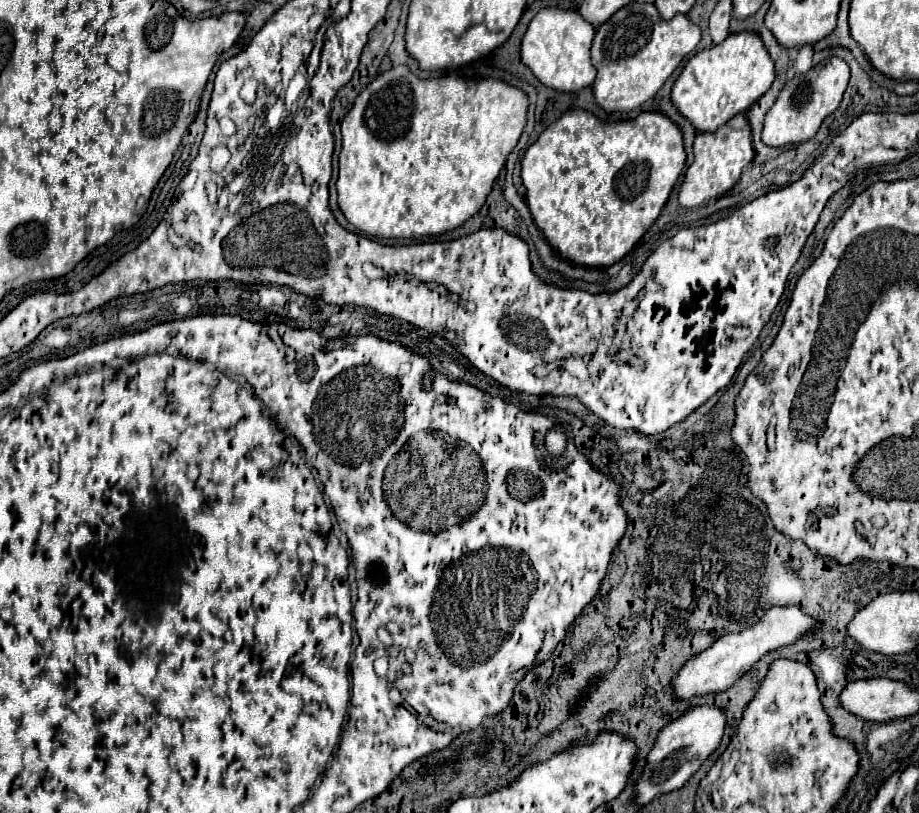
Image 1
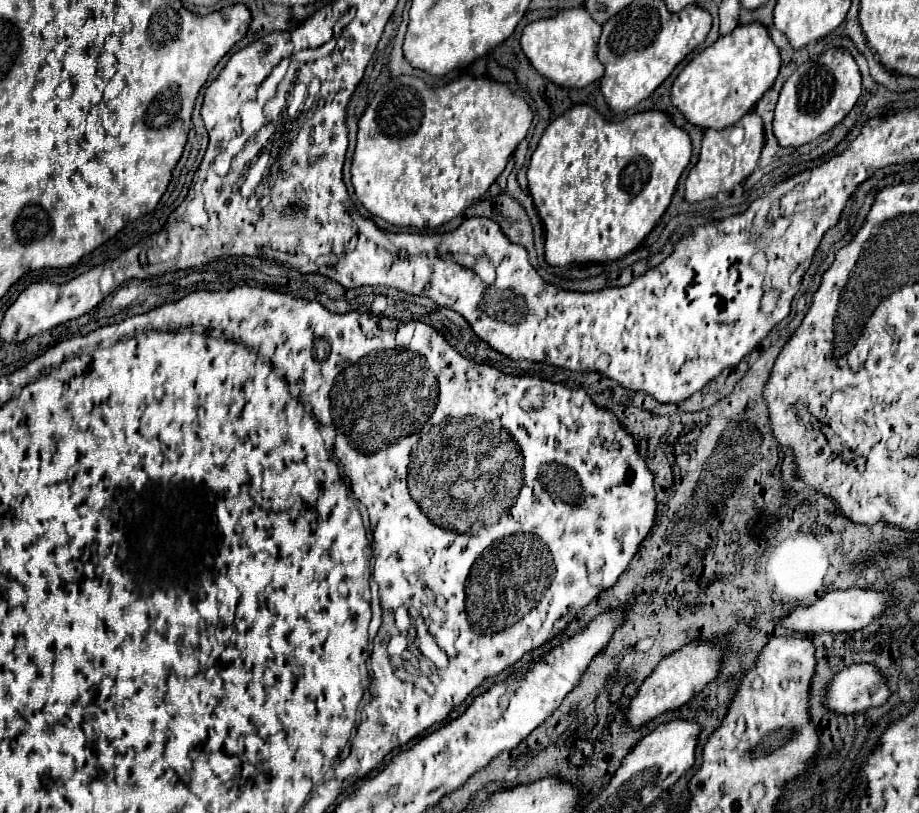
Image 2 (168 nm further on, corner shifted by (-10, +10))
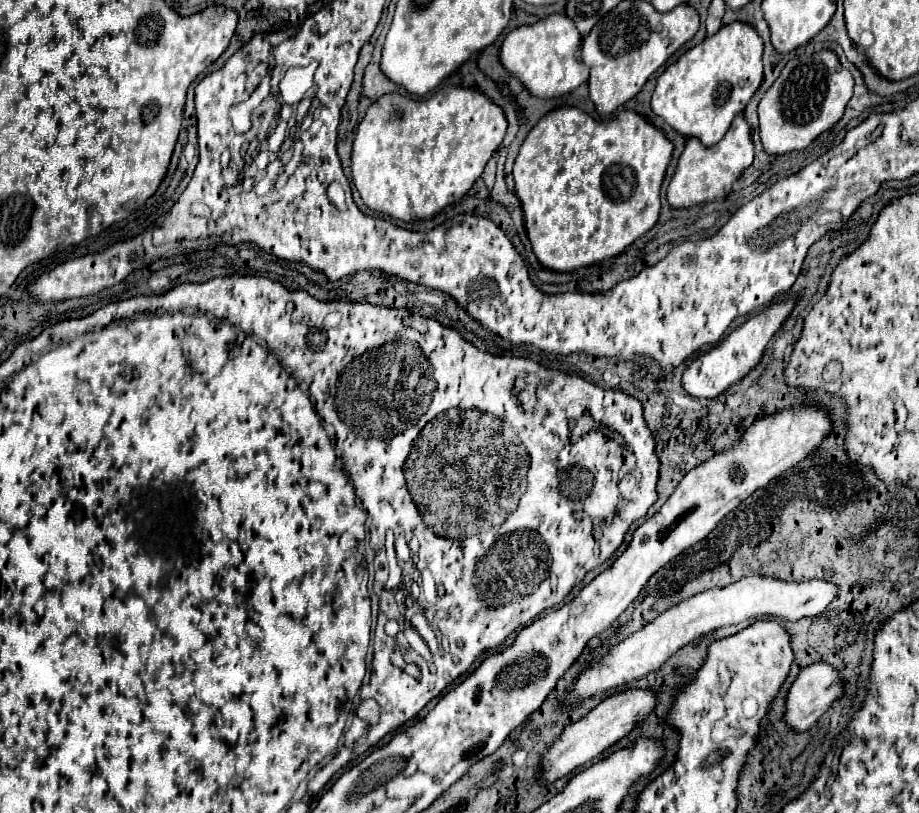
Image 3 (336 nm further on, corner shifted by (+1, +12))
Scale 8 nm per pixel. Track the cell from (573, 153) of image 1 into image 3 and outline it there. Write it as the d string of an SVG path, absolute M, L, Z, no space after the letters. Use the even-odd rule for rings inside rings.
M564 106L548 112L526 136L514 162L516 196L522 204L526 232L540 264L554 272L598 264L618 256L658 220L660 188L672 156L672 142L644 116L624 110L616 118L596 122L586 112Z

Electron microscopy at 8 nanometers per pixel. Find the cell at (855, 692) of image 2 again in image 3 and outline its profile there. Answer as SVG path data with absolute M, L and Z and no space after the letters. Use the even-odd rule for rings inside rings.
M818 662L818 664L810 664L806 668L800 670L798 678L792 682L788 694L786 694L786 710L784 710L784 722L790 726L792 732L804 732L808 730L812 724L818 722L818 718L834 704L834 700L838 700L842 696L842 684L838 680L836 670L826 664L826 662Z

